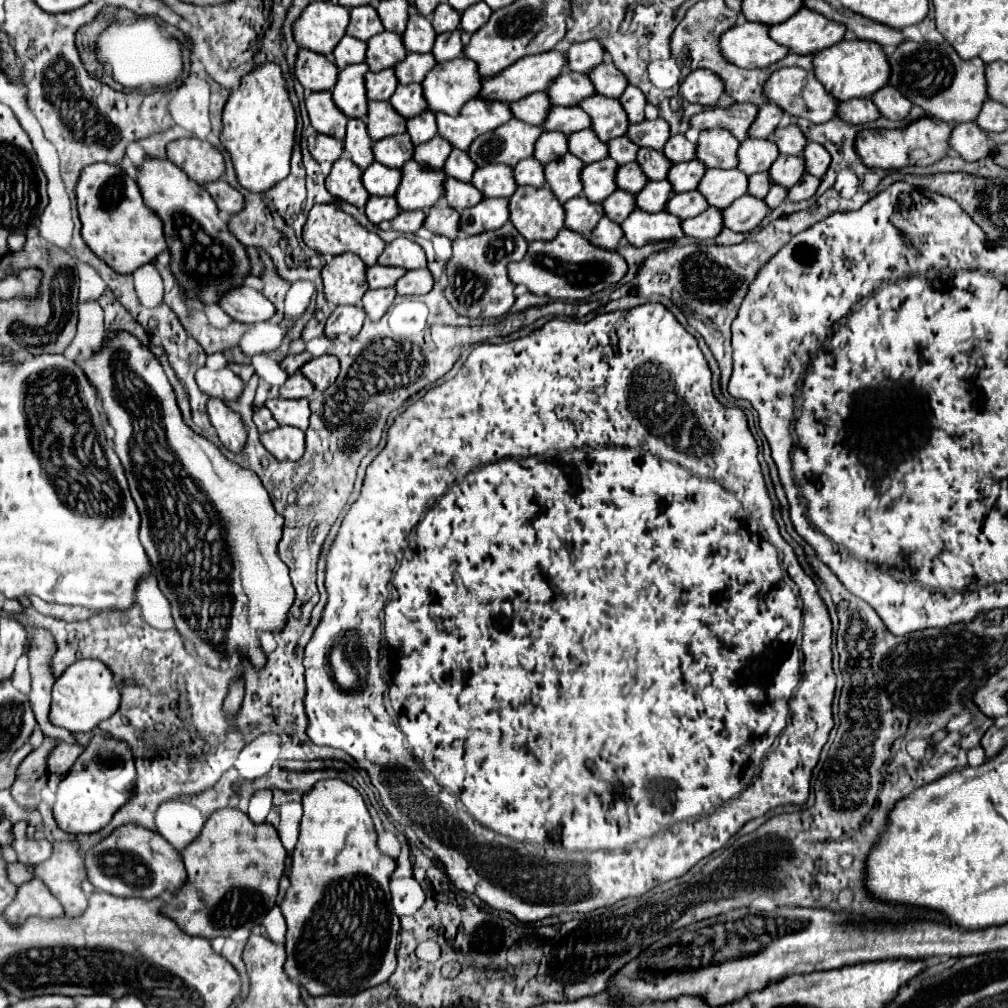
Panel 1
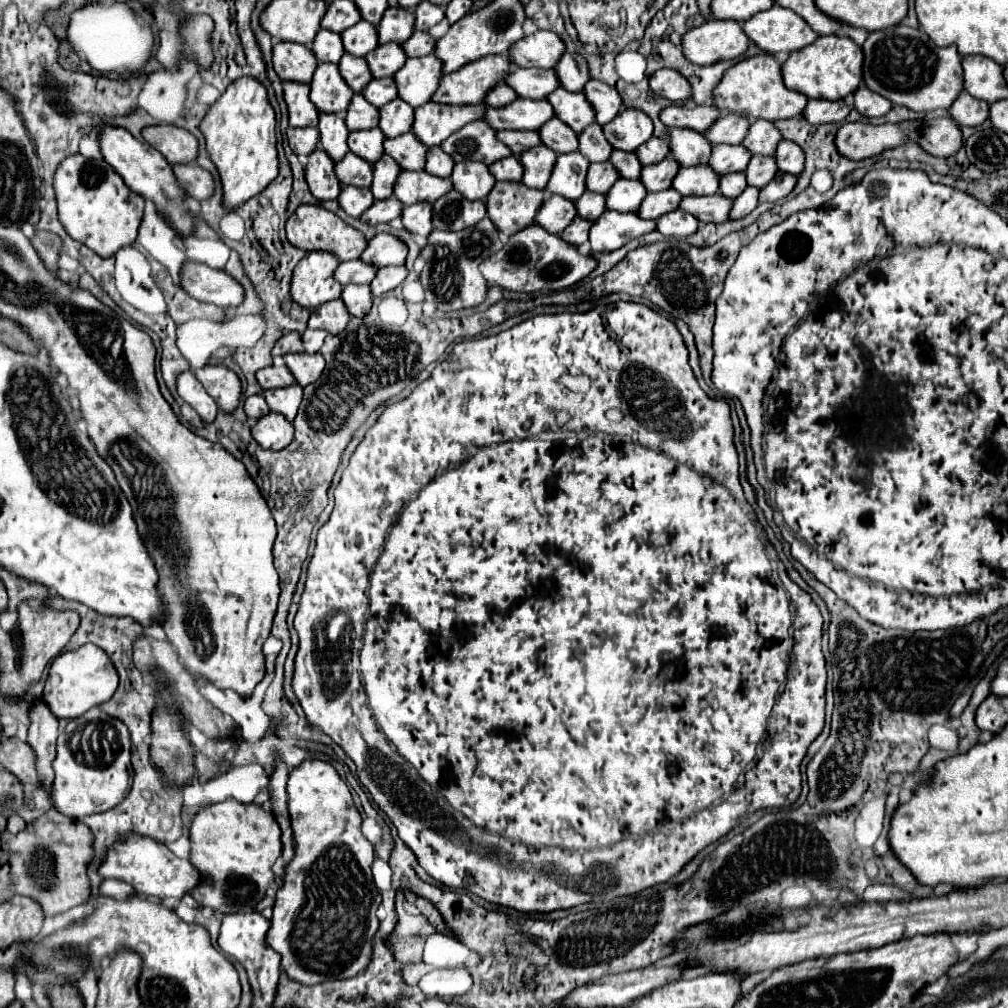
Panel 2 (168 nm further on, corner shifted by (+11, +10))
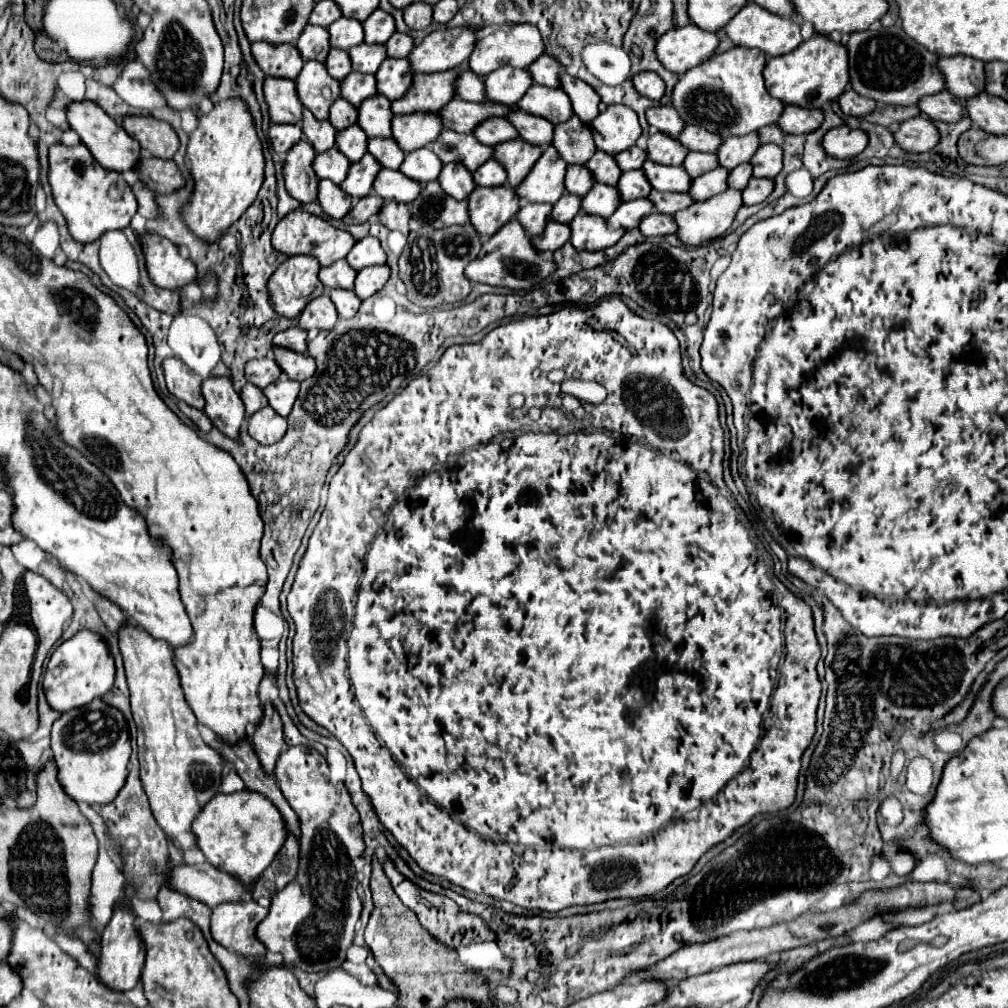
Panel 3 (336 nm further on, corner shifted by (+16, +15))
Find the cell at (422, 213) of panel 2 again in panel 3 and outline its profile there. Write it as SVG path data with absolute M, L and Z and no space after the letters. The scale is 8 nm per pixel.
M390 201L382 207L382 211L378 213L380 217L380 223L386 225L388 229L398 229L402 231L404 235L408 235L410 227L410 213L408 213L408 205L406 203L396 203L396 201Z

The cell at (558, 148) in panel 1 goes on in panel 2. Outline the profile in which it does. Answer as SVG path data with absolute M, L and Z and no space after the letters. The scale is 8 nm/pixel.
M501 130L497 132L497 140L509 146L513 154L521 154L541 142L535 130Z

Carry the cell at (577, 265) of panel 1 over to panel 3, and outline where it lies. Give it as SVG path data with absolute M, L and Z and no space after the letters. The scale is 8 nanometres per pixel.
M512 219L508 225L504 225L496 235L492 235L480 255L466 267L466 277L474 283L488 283L494 287L506 287L506 289L532 289L540 281L548 279L556 271L554 261L542 259L542 253L532 245L532 237L524 233L520 221Z

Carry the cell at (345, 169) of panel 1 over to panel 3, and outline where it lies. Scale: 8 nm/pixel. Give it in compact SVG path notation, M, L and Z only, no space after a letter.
M304 139L296 143L286 157L286 189L300 203L310 203L316 199L316 185L320 183L320 179L316 177L316 173L312 173L312 157L316 157L316 151Z

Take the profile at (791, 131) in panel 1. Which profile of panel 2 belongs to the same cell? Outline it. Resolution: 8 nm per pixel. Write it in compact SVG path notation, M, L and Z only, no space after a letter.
M753 122L741 146L745 146L751 156L773 156L779 140L781 134L777 134L773 122Z

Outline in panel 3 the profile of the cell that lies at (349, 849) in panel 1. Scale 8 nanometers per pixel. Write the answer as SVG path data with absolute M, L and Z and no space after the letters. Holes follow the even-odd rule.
M302 745L288 747L278 759L274 775L300 821L300 873L272 895L268 915L258 925L256 935L268 951L282 953L284 965L308 973L324 973L346 961L346 951L354 941L354 929L362 913L362 901L356 887L352 887L350 875L352 859L362 857L366 849L356 819L358 811L344 783L334 785L330 781L328 763L316 749ZM300 929L312 933L300 933Z

